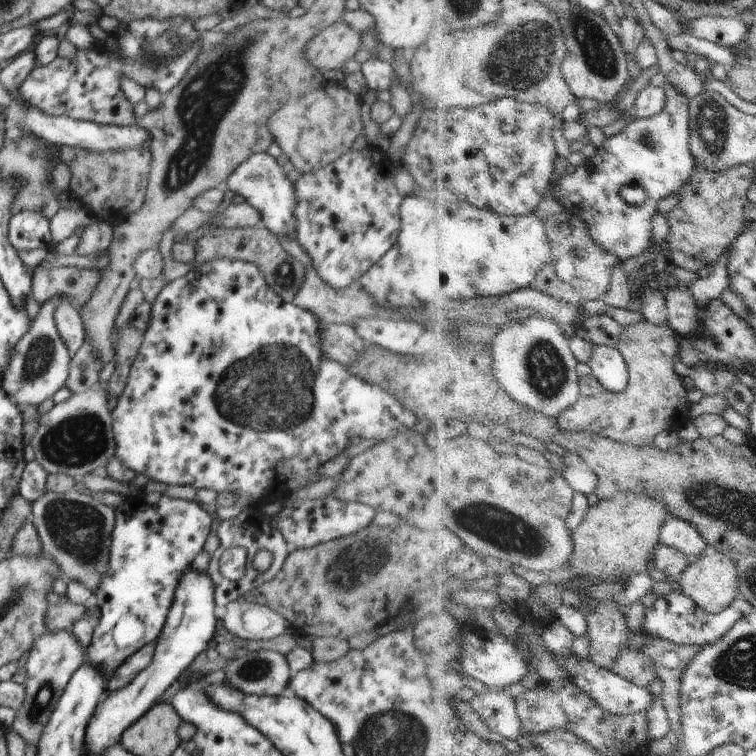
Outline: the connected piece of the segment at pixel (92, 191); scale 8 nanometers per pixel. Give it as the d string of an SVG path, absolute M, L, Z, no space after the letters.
M149 146L138 149L120 148L106 152L80 149L68 163L72 174L69 188L80 202L85 202L93 209L97 218L115 227L125 222L129 215L144 205L151 162Z

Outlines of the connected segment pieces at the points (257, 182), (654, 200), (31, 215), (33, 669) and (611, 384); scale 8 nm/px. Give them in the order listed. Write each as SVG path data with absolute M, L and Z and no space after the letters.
M254 153L249 156L230 176L226 182L227 188L234 192L237 200L244 200L260 210L262 226L274 232L279 240L296 239L296 192L294 181L286 178L286 173L273 156L266 153Z
M665 87L668 93L666 108L649 119L636 119L619 135L606 140L603 147L597 149L595 157L588 159L585 165L576 169L574 174L564 174L554 181L554 198L564 206L565 210L582 218L588 224L590 236L610 254L616 254L623 261L651 250L652 222L658 218L658 210L662 210L662 200L670 198L681 190L694 175L697 159L694 156L693 128L691 126L691 100L680 92L680 87Z
M30 210L16 212L8 223L8 240L18 252L34 248L49 250L52 235L48 218Z
M46 630L42 636L36 638L36 642L28 650L28 655L21 663L26 668L24 684L26 702L22 704L20 710L15 711L11 724L12 730L26 743L25 746L37 745L42 736L42 728L46 726L50 714L54 712L68 681L72 678L72 674L84 664L84 661L85 649L80 646L80 642L76 640L71 630L60 632Z
M596 346L594 356L588 363L600 382L603 382L610 390L624 392L628 388L631 372L624 354L618 346Z

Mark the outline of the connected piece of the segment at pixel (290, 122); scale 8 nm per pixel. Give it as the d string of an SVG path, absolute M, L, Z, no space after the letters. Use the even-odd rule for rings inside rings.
M324 85L317 93L307 92L300 94L297 99L290 98L284 106L280 106L278 112L270 116L268 128L275 143L288 156L294 168L300 173L310 173L329 165L353 148L354 140L362 134L364 128L360 107L358 95L346 90L343 85ZM310 122L314 124L314 138L310 138ZM326 134L332 138L326 140Z

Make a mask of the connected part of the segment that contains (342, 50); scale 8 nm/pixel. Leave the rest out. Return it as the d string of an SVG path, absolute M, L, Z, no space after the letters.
M344 20L335 22L306 44L306 58L319 71L340 71L363 45L360 37Z

